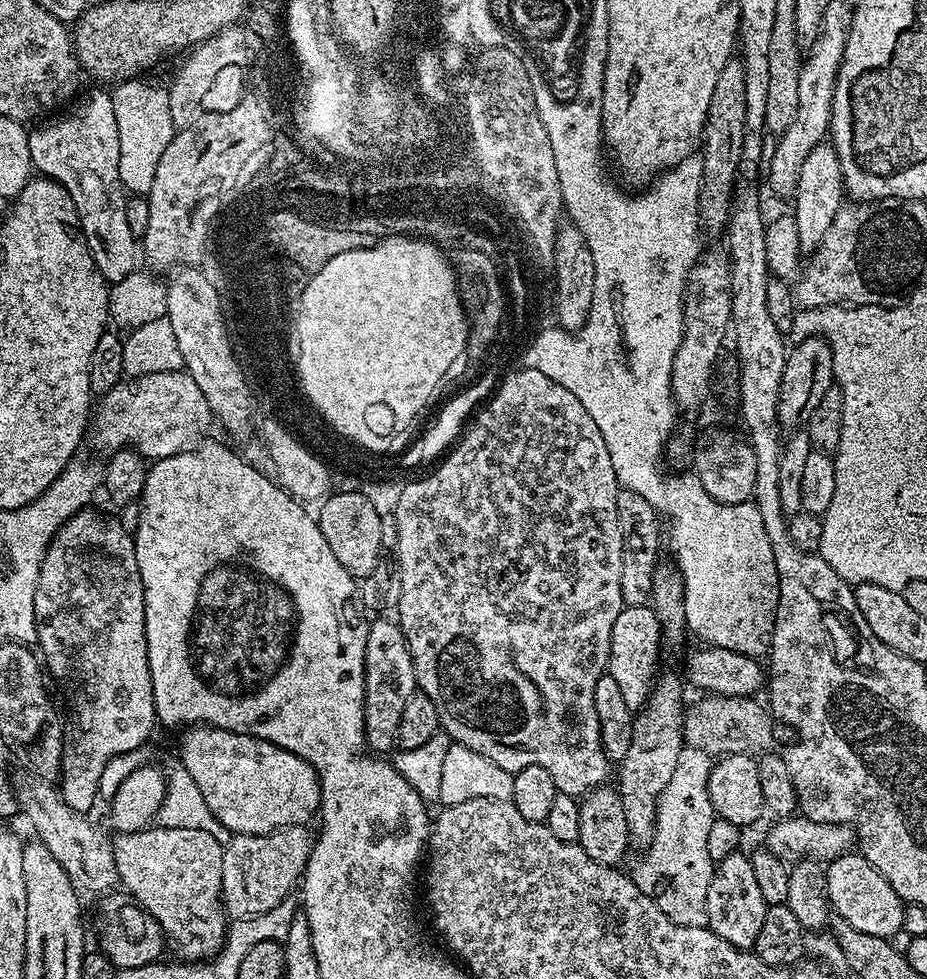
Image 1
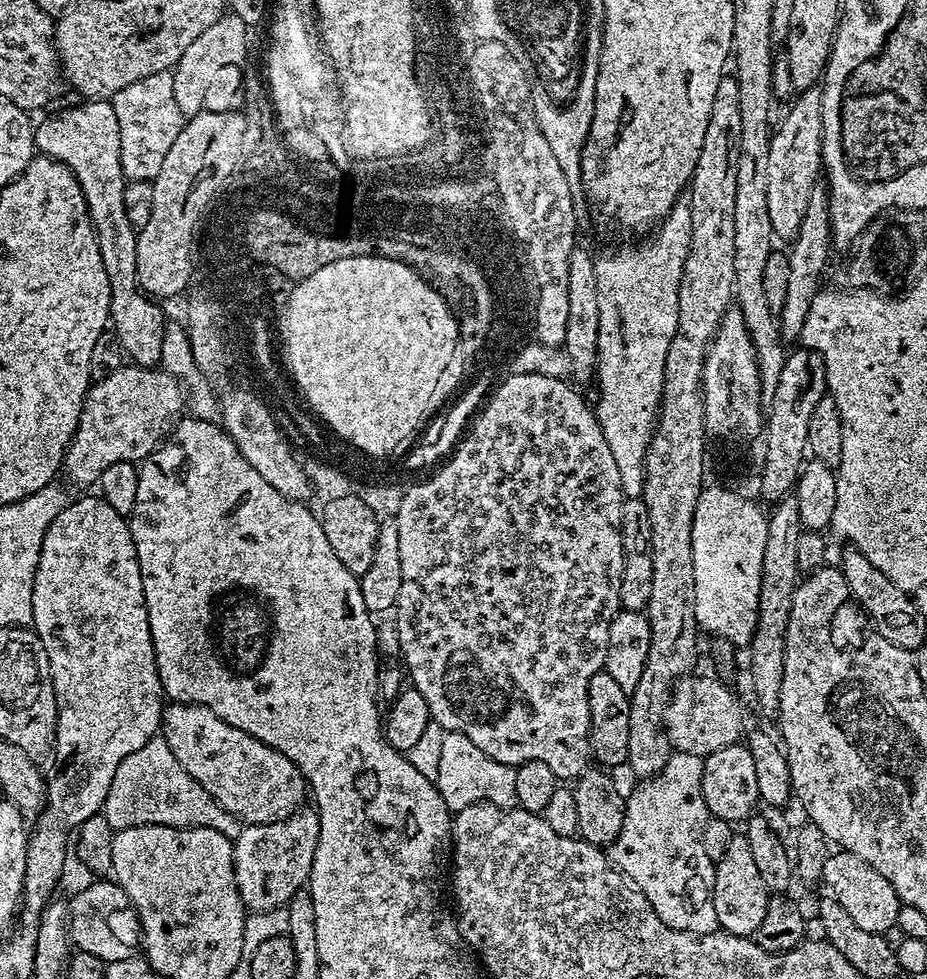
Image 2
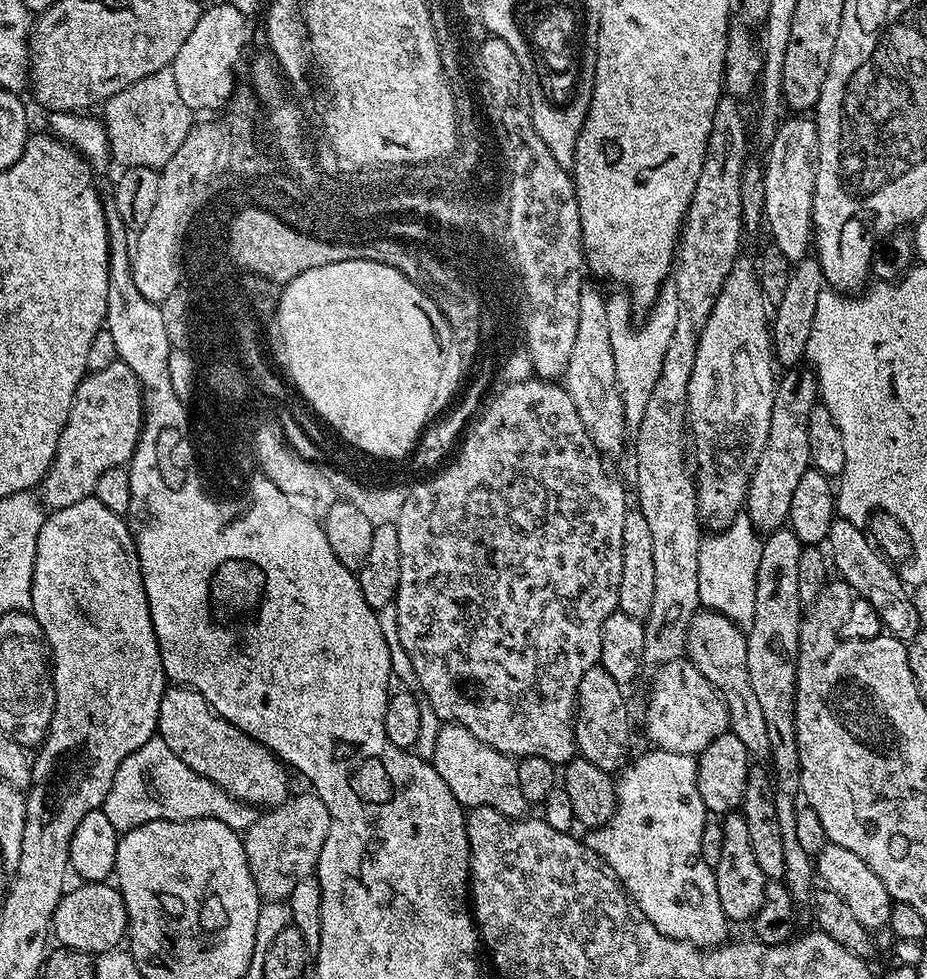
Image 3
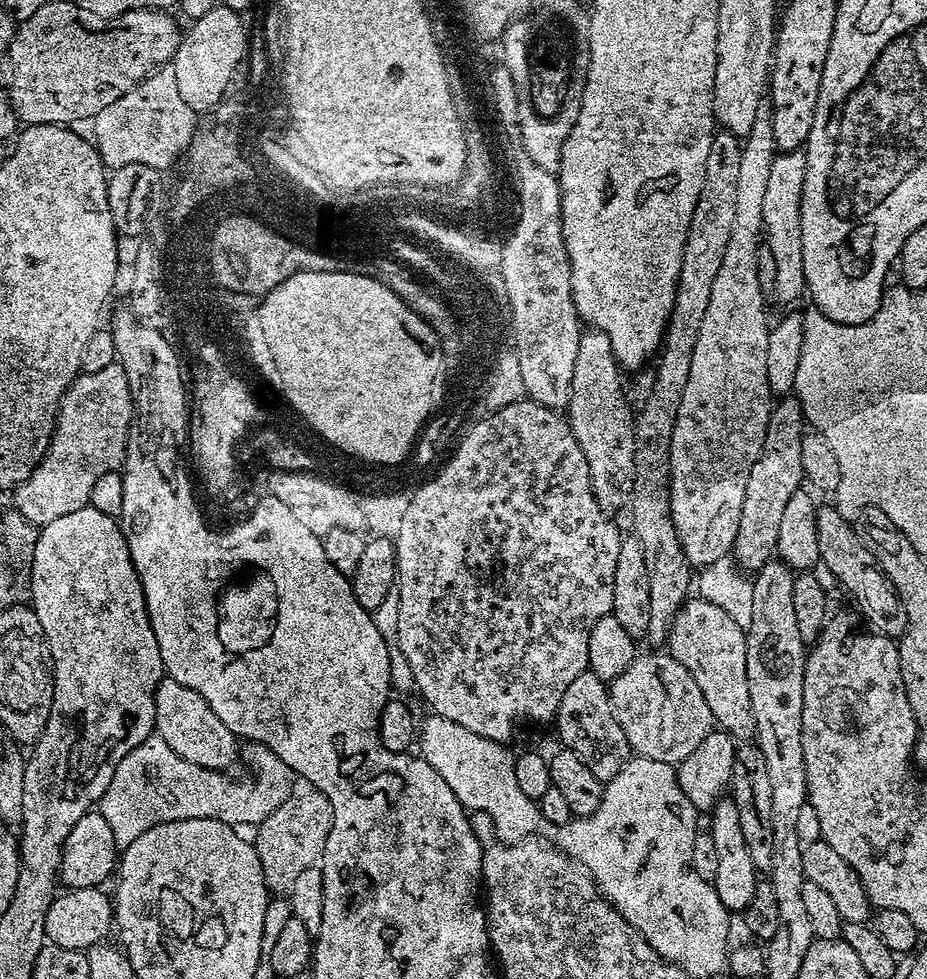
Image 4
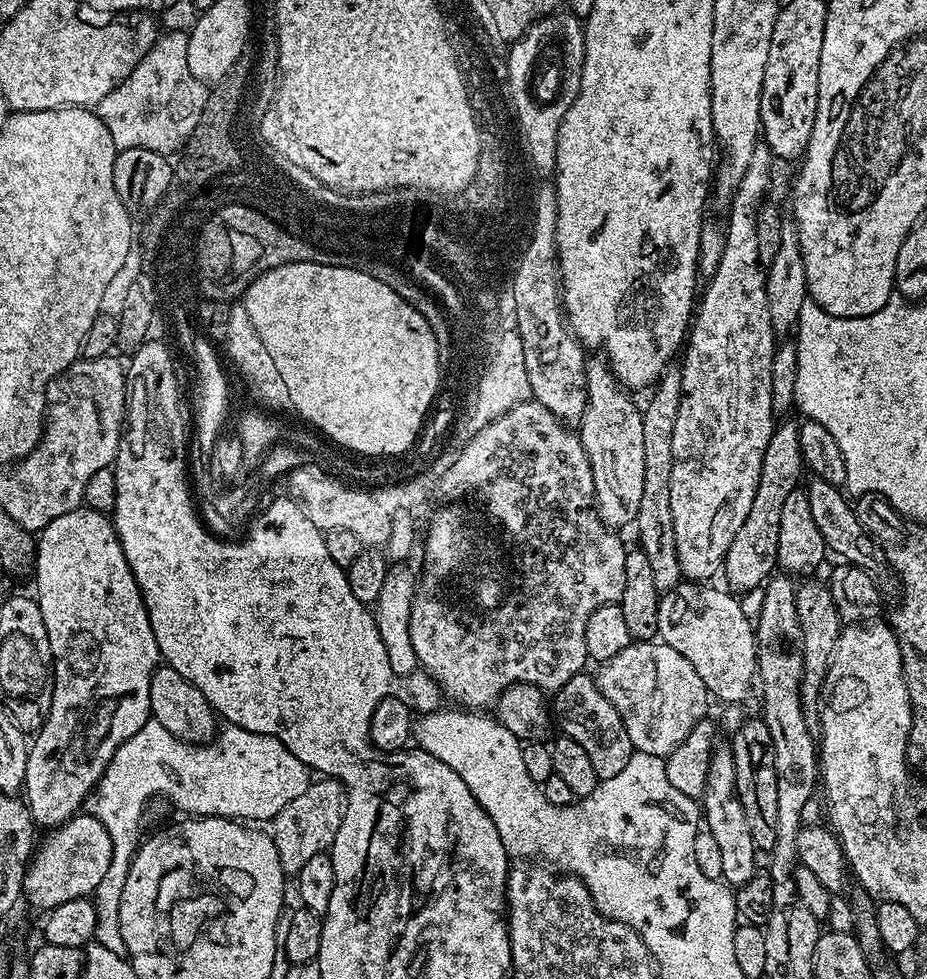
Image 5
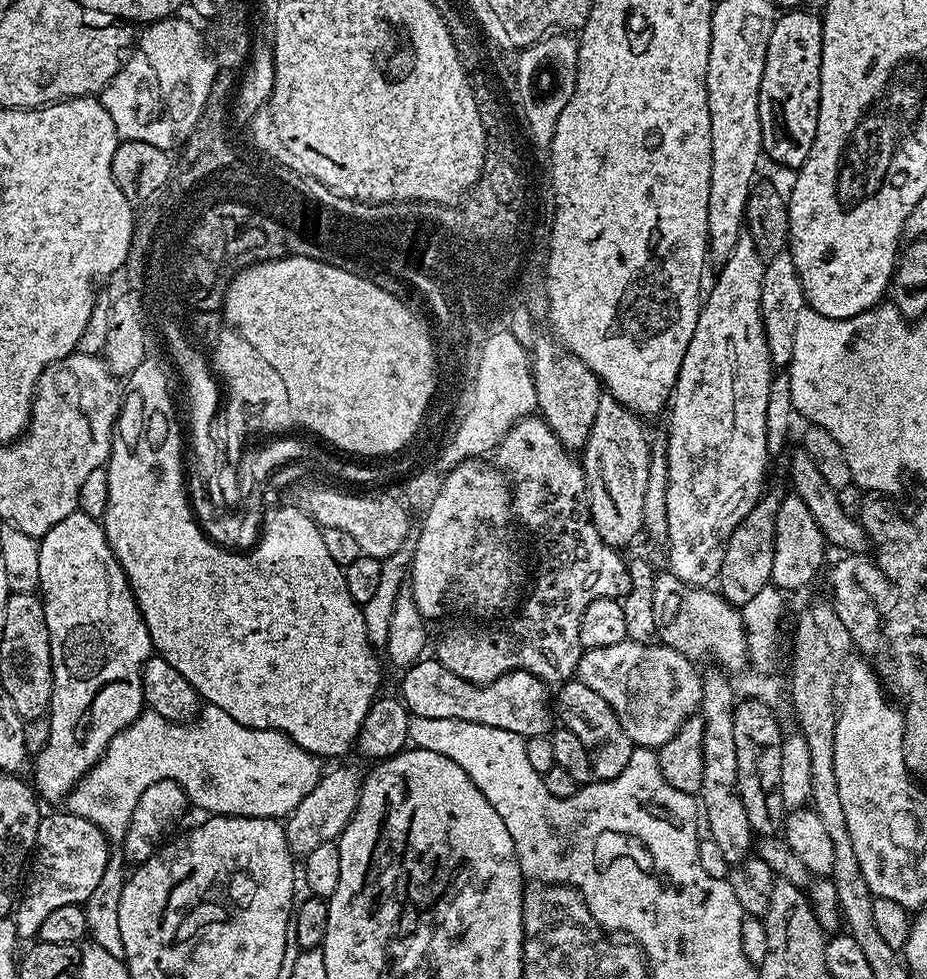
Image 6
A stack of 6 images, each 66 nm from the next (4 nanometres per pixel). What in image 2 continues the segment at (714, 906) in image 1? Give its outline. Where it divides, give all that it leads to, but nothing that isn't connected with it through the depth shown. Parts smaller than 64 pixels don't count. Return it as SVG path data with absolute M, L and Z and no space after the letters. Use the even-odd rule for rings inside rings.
M733 834L726 852L715 865L712 897L717 925L735 936L751 937L758 930L758 926L762 926L762 917L766 914L770 893L766 882L762 882L758 875L756 863L750 855L747 835Z

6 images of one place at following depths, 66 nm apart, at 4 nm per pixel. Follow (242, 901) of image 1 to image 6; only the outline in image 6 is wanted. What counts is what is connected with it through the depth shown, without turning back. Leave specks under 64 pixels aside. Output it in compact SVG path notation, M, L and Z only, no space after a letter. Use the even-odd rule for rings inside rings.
M336 768L333 772L325 771L320 781L298 802L296 809L286 817L284 833L293 857L303 858L310 854L317 846L333 843L343 832L350 821L354 810L358 806L360 789L362 787L361 773L352 768Z

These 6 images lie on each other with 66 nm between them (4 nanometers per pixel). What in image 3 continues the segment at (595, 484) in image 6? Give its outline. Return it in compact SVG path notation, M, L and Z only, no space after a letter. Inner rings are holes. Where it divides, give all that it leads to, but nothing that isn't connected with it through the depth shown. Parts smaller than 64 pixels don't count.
M581 283L578 294L578 330L574 334L574 347L570 362L562 377L562 386L578 410L578 418L590 434L594 446L605 457L611 458L615 452L624 448L624 431L629 431L629 424L624 417L624 407L614 374L614 352L610 346L610 326L606 318L608 305L605 293L600 293L594 285Z

